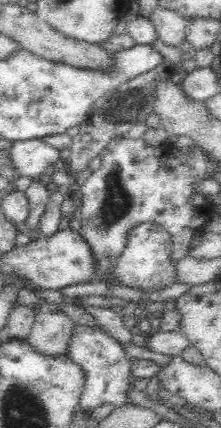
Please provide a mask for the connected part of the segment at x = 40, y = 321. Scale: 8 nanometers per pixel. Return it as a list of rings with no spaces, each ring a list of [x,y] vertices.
[[[60,310],[58,312],[37,313],[25,341],[37,354],[42,354],[47,358],[68,356],[70,322],[69,316]]]

